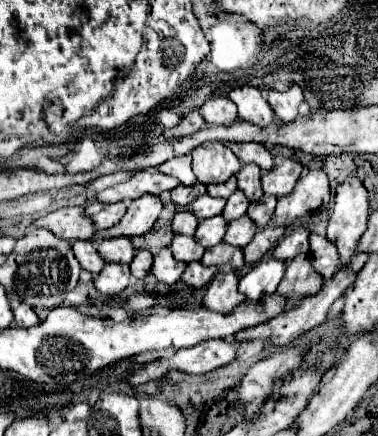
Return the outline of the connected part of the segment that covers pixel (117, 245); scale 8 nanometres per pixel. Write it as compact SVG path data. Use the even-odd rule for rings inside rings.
M128 237L94 241L94 247L106 263L130 263L136 255L136 249L132 247L132 241Z

